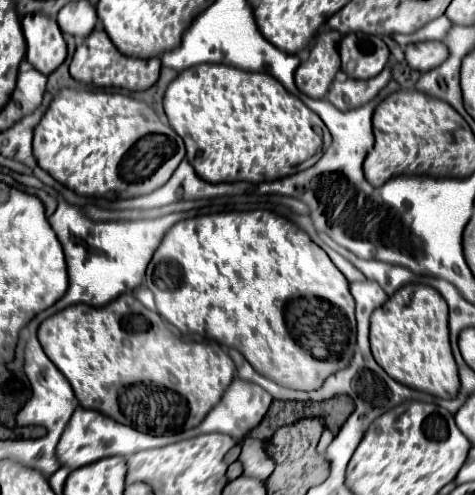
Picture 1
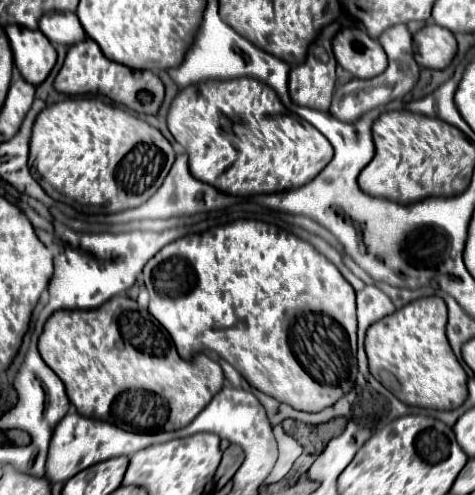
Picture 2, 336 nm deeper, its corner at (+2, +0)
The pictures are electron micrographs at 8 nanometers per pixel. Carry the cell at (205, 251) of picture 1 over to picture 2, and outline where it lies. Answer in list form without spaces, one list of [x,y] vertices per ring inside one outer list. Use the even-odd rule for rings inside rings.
[[[239,219],[233,221],[229,225],[223,227],[213,227],[205,233],[199,235],[187,235],[181,237],[169,245],[165,245],[155,257],[149,259],[149,263],[143,269],[145,273],[145,287],[151,295],[149,301],[149,313],[167,329],[167,333],[171,335],[177,353],[189,361],[195,353],[201,351],[215,351],[221,359],[225,359],[227,363],[231,363],[241,375],[243,379],[247,379],[247,383],[255,389],[259,389],[261,393],[267,393],[269,397],[275,397],[277,401],[283,401],[299,411],[307,411],[307,413],[317,413],[333,403],[337,403],[347,391],[353,389],[355,385],[355,377],[357,377],[357,319],[355,319],[355,291],[353,287],[343,279],[343,275],[339,273],[339,269],[327,261],[313,245],[309,245],[307,241],[275,227],[275,225],[267,225],[263,221],[249,221],[249,219]]]

